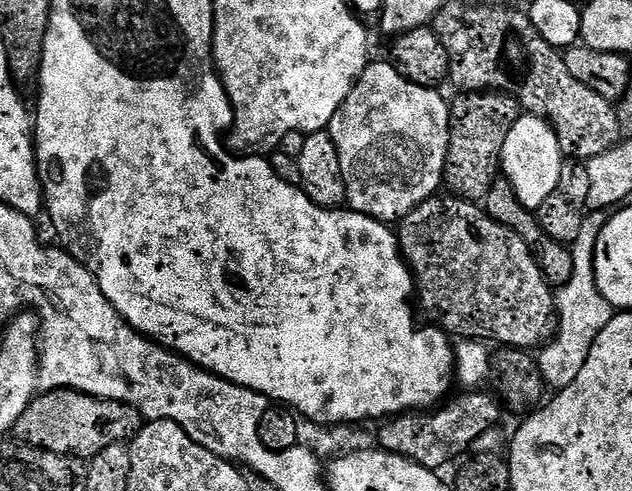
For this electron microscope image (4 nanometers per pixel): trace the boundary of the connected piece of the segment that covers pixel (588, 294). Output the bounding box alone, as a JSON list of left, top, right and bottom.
[538,274,615,390]

